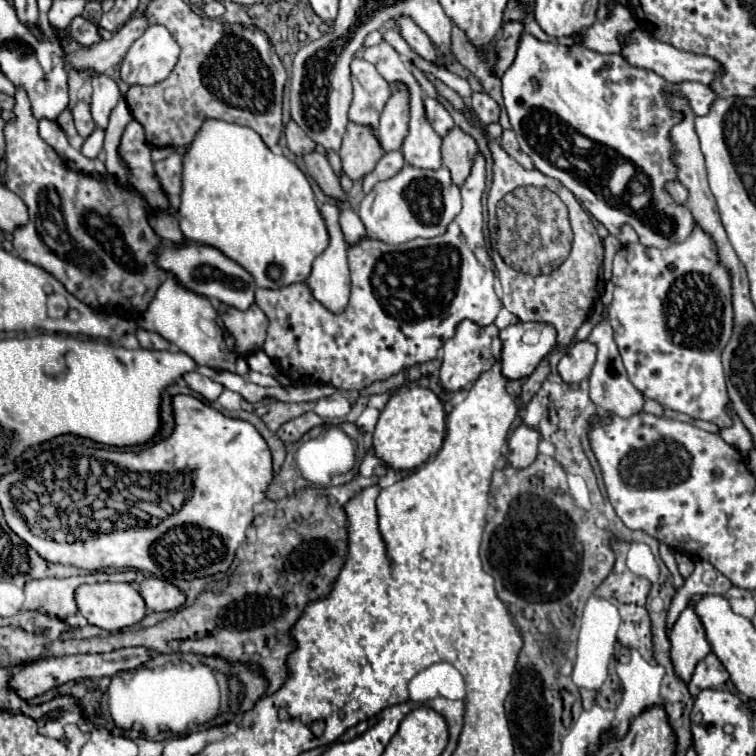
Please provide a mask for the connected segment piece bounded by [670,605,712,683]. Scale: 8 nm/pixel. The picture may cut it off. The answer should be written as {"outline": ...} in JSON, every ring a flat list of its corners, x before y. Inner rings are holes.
{"outline":[[690,605,680,613,676,625,670,631,670,647,676,677,688,683,698,661,712,651,710,643,706,641,702,623]]}

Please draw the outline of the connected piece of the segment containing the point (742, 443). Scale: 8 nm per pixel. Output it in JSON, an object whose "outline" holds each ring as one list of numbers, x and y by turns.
{"outline":[[732,403,728,404,728,414,732,417,733,425,729,428,721,429,719,435,740,452,748,453,754,448,753,439,734,411]]}

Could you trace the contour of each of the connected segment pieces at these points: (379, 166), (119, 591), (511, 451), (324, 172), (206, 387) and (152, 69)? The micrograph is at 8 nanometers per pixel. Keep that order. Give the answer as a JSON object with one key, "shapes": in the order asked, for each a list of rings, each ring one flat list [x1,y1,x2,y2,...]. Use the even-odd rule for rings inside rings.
{"shapes":[[[400,151,384,153,382,159,376,163,374,171,364,177,364,193,372,191,372,187,374,187,378,181,384,181,384,179,394,177,402,167,404,167,404,159,402,159,402,153,400,153]],[[106,581,106,583,80,585,74,591,74,599,76,599,76,607,78,607,80,615,90,625,96,625,100,629,106,629,110,633,116,633,116,631,120,631,124,627,136,625,146,615,144,599,140,597,140,593,136,591,136,587,132,583,110,583,110,581]],[[520,425,508,441,508,455,506,455,508,465,512,465,514,469,526,469,528,465,532,465,538,455,538,443,540,443,538,431]],[[320,153,304,155,304,163,306,163,306,169,308,169,308,175,318,183,318,187,324,191,326,197,332,197,332,199,342,201,342,203,348,201,344,189,340,187,336,173,332,171,332,167,330,167,330,163,324,155,320,155]],[[197,371,185,374,183,379,193,391,202,395,206,401,216,401,218,395,220,395,220,391,224,391,224,387,220,383,204,377,204,375]],[[152,25,128,49,120,79,126,85,156,85,170,75,180,55,180,47,166,27]]]}

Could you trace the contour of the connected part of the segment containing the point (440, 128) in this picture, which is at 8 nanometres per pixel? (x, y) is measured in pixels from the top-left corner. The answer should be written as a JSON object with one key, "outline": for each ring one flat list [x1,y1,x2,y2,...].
{"outline":[[424,99,424,105,426,105,426,115,428,115,428,121,432,123,434,131,444,137,452,127,454,127,454,121,450,117,450,113,436,101,436,99]]}

